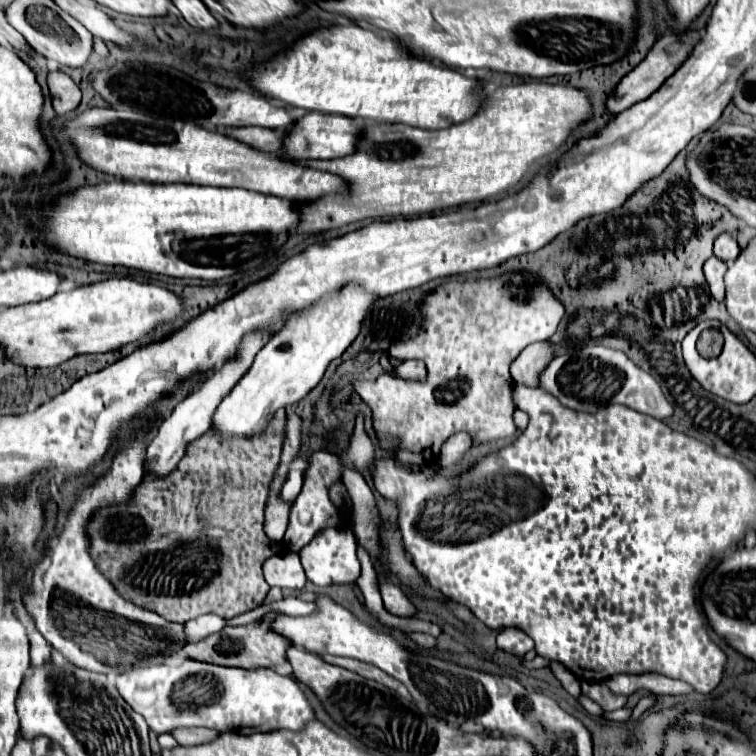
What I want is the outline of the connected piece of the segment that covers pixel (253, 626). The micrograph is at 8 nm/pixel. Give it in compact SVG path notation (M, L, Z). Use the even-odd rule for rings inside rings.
M275 613L265 615L261 621L241 625L241 627L223 627L221 631L205 637L199 643L187 643L183 651L187 653L189 659L195 661L205 661L205 663L215 663L215 665L227 665L227 667L241 667L241 669L259 669L259 667L275 667L285 663L285 651L291 647L291 643L273 633L269 629L269 621L275 617Z

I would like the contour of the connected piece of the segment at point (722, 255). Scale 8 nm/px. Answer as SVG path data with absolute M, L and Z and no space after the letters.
M721 233L717 239L715 239L715 257L719 257L721 261L725 263L733 263L739 255L739 245L735 241L733 235L729 233Z

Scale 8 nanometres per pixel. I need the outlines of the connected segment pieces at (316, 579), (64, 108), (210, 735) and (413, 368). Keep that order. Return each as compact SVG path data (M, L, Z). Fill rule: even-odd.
M327 527L319 531L309 545L301 551L301 561L305 575L311 583L317 587L327 585L343 585L343 583L355 583L359 579L359 559L357 559L357 542L353 531L349 527Z
M49 69L47 73L47 87L53 99L53 109L57 115L73 113L81 101L81 91L73 83L73 79L63 73L61 69Z
M177 727L173 731L169 731L173 735L173 739L179 743L179 745L201 745L201 743L209 743L213 741L219 731L213 731L213 729L201 729L201 727L193 727L193 729L183 729L183 727Z
M411 359L395 365L395 377L401 377L401 379L423 379L425 373L427 369L421 359Z

